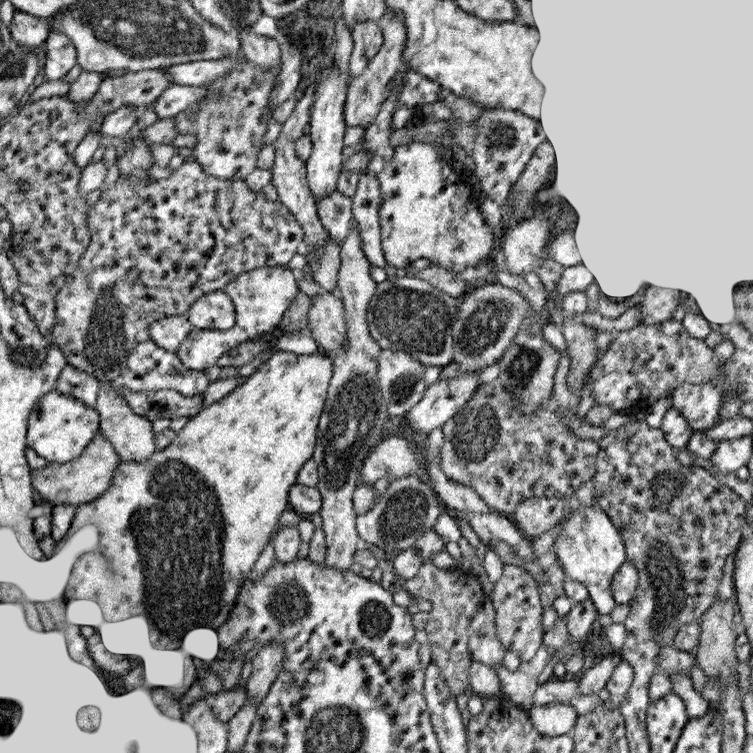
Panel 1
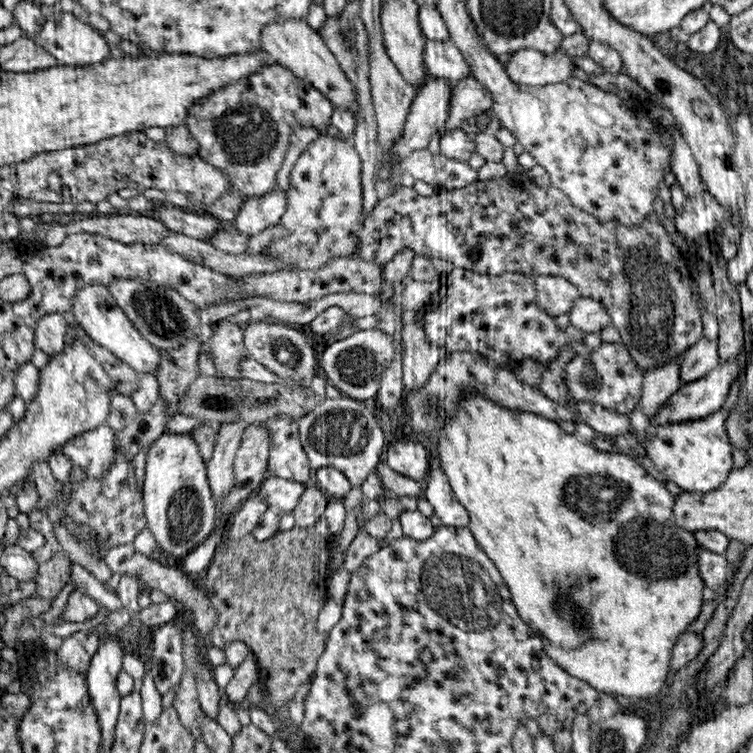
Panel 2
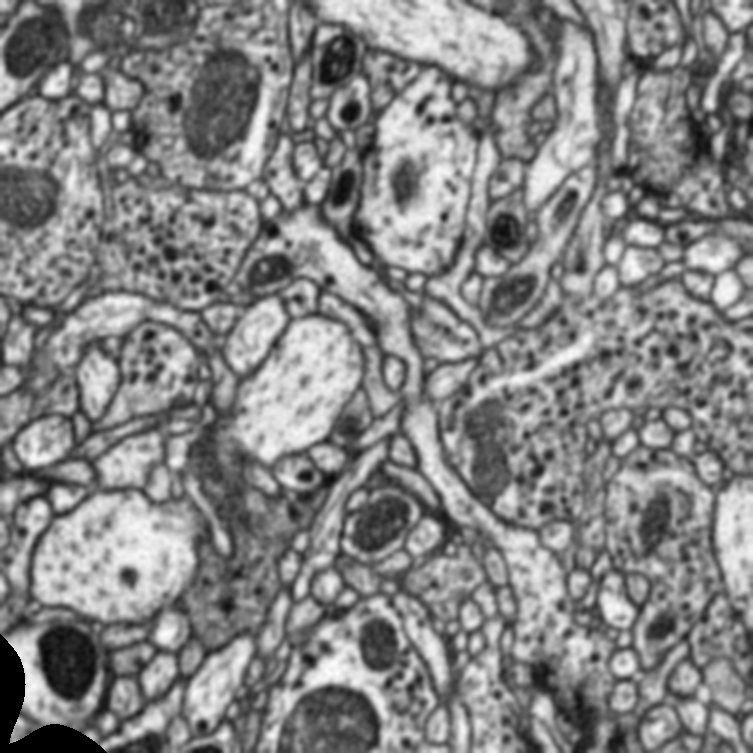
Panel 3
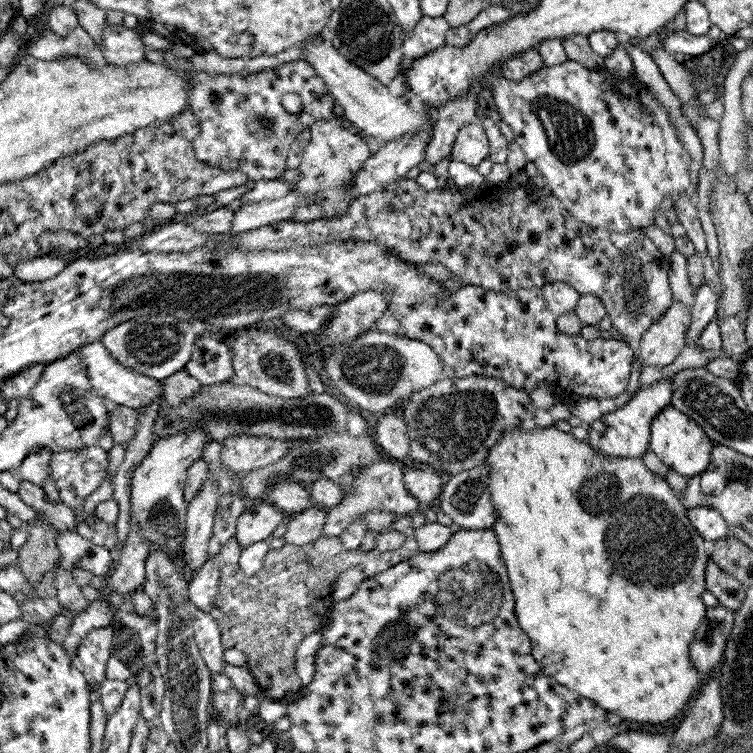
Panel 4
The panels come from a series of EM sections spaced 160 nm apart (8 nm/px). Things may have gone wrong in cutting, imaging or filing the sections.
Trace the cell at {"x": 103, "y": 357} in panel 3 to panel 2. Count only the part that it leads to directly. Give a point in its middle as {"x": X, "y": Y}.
{"x": 495, "y": 226}

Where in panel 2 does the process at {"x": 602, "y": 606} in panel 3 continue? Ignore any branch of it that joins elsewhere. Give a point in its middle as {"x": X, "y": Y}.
{"x": 177, "y": 501}

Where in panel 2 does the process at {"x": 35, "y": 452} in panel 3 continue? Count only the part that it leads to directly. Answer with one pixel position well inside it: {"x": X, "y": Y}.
{"x": 697, "y": 456}

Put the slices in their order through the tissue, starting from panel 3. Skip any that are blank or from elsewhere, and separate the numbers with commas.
3, 1, 2, 4

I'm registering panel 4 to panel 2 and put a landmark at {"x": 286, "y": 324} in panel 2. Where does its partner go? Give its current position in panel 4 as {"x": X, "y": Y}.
{"x": 277, "y": 313}

